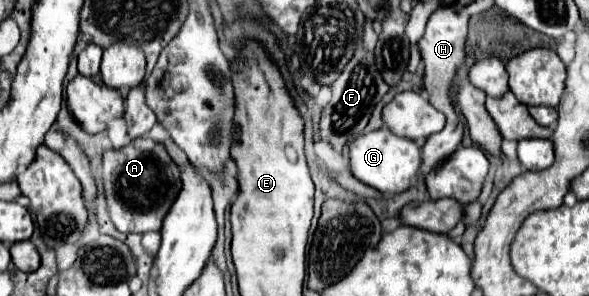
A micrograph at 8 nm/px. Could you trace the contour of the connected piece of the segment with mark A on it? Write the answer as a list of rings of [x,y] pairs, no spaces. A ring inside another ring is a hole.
[[[141,136],[121,150],[109,150],[103,156],[103,186],[109,214],[119,232],[151,232],[161,230],[163,216],[181,190],[179,168],[167,154],[165,146]]]

